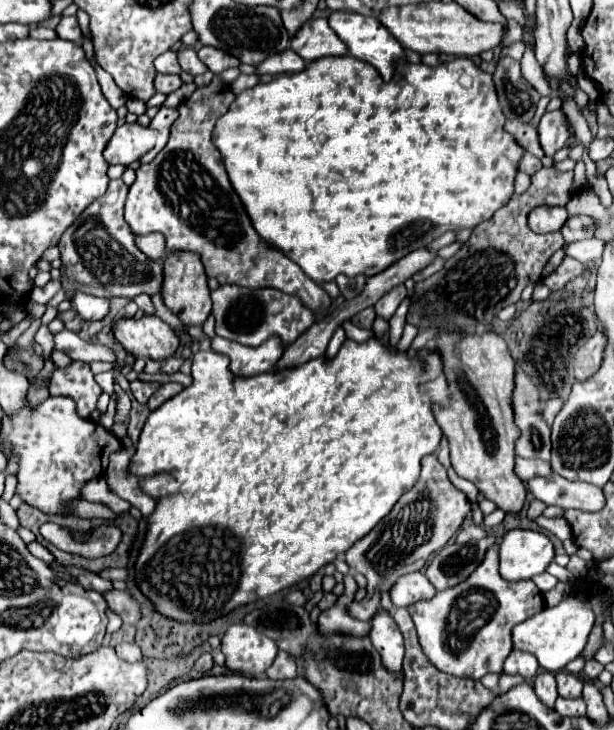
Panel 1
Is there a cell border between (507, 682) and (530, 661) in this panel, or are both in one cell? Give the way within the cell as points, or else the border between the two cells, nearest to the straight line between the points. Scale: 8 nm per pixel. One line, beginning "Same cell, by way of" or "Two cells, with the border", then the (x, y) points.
Two cells, with the border (503, 673), (507, 673), (508, 675), (522, 676), (525, 679), (525, 682)

